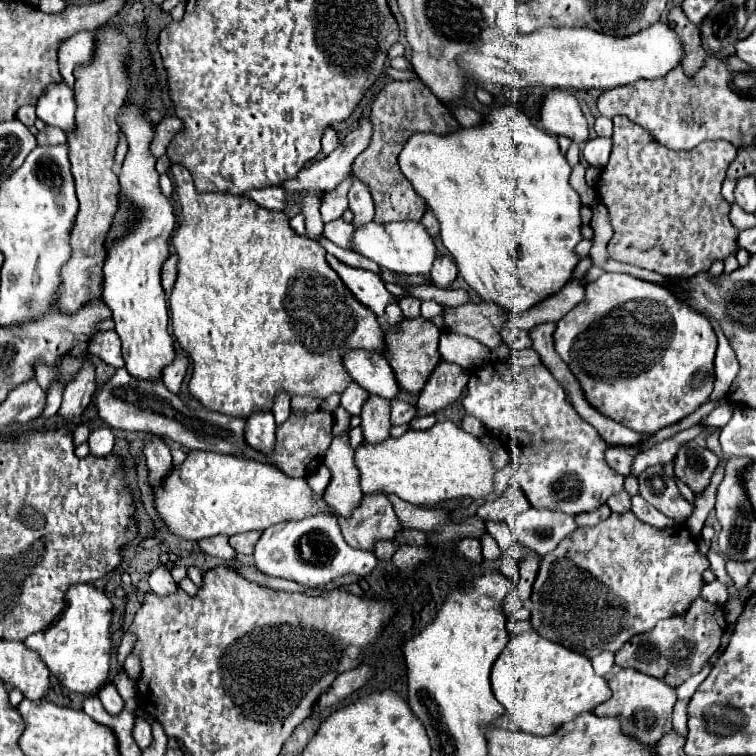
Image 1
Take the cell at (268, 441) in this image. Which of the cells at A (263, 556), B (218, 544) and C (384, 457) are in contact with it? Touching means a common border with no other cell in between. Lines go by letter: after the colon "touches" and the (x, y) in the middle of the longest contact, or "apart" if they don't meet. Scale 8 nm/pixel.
A: apart
B: apart
C: apart

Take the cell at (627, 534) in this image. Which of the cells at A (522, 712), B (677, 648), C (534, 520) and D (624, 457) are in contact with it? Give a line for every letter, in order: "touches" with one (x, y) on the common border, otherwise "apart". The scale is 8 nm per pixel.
A: touches (556, 642)
B: touches (655, 625)
C: touches (560, 542)
D: apart

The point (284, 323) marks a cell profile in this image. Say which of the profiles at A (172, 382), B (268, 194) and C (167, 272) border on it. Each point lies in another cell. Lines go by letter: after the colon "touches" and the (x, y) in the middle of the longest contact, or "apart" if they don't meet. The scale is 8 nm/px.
A: touches (185, 352)
B: touches (261, 205)
C: touches (177, 271)

